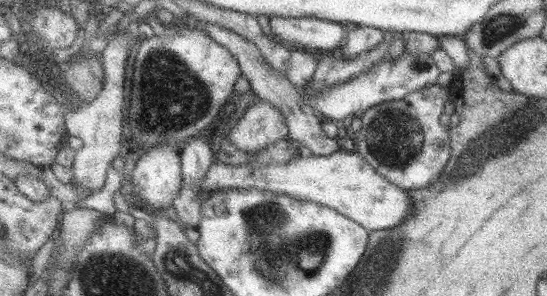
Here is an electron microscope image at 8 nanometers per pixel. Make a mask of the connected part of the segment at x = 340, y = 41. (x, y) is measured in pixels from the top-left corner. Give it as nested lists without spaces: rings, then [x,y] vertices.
[[[272,17],[269,24],[278,41],[292,48],[306,50],[339,50],[348,42],[347,31],[341,23],[318,18]]]

